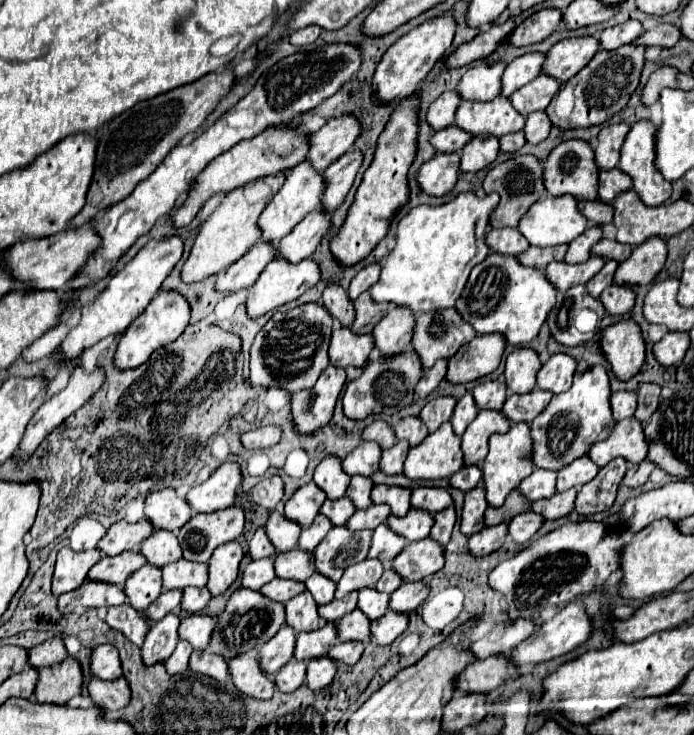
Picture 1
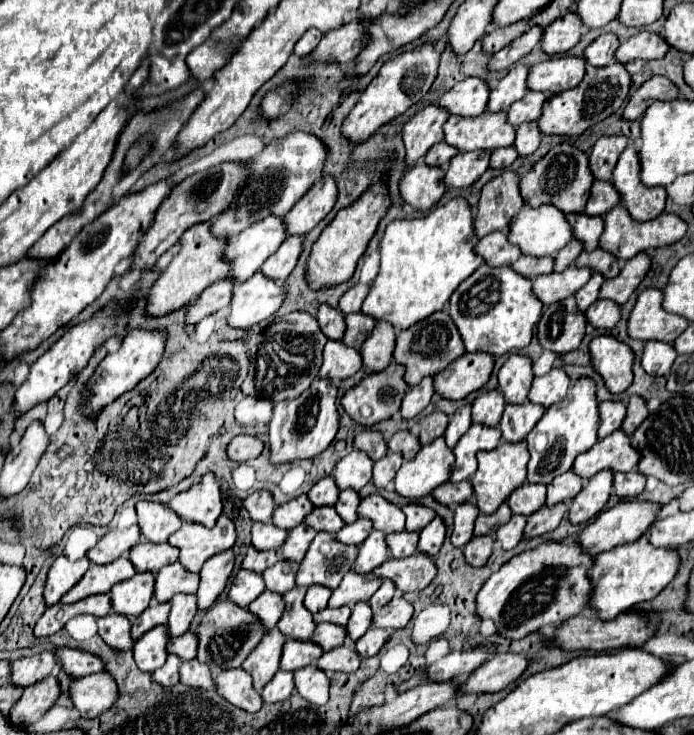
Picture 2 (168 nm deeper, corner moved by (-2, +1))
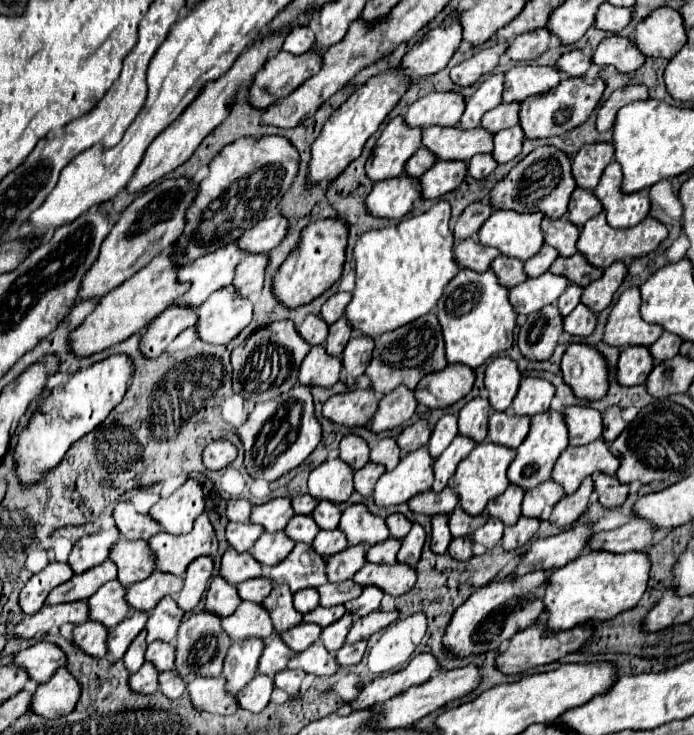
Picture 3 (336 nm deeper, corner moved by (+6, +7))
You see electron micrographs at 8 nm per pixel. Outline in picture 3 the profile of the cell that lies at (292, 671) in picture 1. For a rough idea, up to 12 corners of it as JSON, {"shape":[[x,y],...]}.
{"shape":[[258,674],[242,692],[238,704],[262,712],[270,702],[274,678]]}

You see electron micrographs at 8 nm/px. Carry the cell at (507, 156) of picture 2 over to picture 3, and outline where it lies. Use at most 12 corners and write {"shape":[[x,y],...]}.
{"shape":[[492,154],[472,156],[468,174],[486,178],[498,162]]}

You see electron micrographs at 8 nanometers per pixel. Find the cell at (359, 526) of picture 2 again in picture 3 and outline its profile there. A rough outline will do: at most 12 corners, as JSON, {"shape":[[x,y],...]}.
{"shape":[[340,528],[320,530],[312,542],[322,556],[334,556],[348,546]]}

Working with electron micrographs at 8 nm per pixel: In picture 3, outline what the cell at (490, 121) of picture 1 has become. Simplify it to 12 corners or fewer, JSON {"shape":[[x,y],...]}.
{"shape":[[428,126],[422,146],[440,160],[470,160],[494,150],[478,126]]}

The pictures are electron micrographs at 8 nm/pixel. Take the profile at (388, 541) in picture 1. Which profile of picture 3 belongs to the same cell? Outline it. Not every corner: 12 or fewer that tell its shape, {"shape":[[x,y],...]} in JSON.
{"shape":[[356,544],[328,558],[328,582],[352,578],[366,562]]}

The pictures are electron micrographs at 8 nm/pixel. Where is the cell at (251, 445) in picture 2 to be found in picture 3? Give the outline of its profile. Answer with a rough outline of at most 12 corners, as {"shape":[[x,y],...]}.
{"shape":[[230,440],[206,446],[204,466],[220,470],[232,464],[238,448]]}

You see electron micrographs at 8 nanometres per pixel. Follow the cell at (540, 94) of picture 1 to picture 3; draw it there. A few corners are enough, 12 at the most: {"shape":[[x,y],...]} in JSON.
{"shape":[[502,102],[480,126],[500,132],[518,124],[520,102]]}

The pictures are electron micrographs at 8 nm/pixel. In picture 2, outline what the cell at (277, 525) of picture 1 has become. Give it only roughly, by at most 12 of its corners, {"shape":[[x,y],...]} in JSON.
{"shape":[[252,524],[256,550],[278,550],[286,530],[274,524]]}

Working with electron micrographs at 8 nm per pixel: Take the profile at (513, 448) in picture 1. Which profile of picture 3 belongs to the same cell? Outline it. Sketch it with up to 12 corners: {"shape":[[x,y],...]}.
{"shape":[[476,448],[448,482],[464,512],[482,514],[508,488],[512,448]]}

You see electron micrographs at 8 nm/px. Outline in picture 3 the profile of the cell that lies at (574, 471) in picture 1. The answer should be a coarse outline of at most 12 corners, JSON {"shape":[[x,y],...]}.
{"shape":[[554,480],[526,492],[522,514],[538,518],[554,506],[564,488]]}

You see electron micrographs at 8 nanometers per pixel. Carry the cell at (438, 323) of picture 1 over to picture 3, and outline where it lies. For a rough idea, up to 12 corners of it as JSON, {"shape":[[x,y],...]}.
{"shape":[[434,312],[378,336],[366,374],[388,394],[448,364]]}

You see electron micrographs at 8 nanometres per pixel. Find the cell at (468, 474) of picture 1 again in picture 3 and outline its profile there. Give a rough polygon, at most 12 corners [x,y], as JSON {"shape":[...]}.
{"shape":[[450,486],[426,490],[408,504],[428,516],[450,514],[458,496]]}

